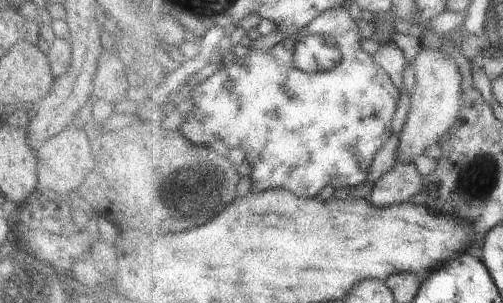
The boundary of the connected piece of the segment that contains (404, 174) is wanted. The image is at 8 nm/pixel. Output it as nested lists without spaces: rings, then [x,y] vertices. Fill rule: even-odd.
[[[397,163],[373,185],[368,199],[376,206],[397,205],[409,201],[427,184],[415,164]]]

